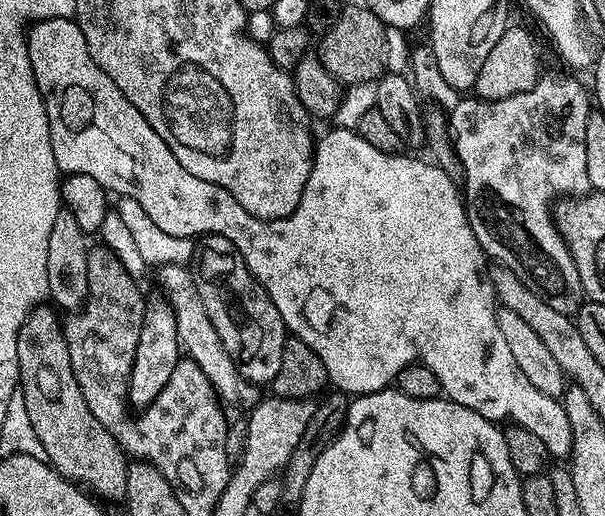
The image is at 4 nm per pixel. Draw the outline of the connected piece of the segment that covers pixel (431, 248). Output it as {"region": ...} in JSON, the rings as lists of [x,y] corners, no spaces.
{"region":[[[56,17],[46,21],[32,22],[27,29],[25,46],[33,78],[47,111],[51,151],[55,151],[55,163],[58,170],[65,175],[71,173],[91,175],[91,179],[95,179],[95,183],[99,183],[110,194],[135,199],[135,203],[139,203],[139,207],[143,207],[143,211],[147,211],[147,216],[155,223],[155,227],[159,227],[159,231],[167,231],[167,235],[190,239],[197,239],[202,235],[216,235],[230,241],[243,259],[243,263],[247,263],[253,278],[267,291],[271,303],[275,303],[286,330],[303,343],[307,343],[307,347],[311,347],[311,351],[315,351],[315,355],[319,355],[319,359],[323,359],[323,367],[327,367],[329,385],[334,390],[345,395],[360,395],[388,389],[396,382],[399,371],[403,371],[403,367],[420,363],[431,367],[431,371],[435,371],[435,379],[439,379],[442,394],[448,400],[459,403],[463,407],[471,407],[471,411],[483,415],[488,421],[502,423],[501,421],[507,420],[505,422],[521,426],[543,441],[550,458],[568,458],[571,453],[571,423],[567,419],[564,404],[558,398],[548,397],[543,395],[543,391],[538,391],[528,381],[527,375],[523,375],[523,371],[519,371],[519,363],[515,363],[515,358],[511,356],[511,347],[507,347],[507,342],[503,340],[503,331],[499,331],[497,322],[499,306],[489,278],[490,262],[481,250],[479,239],[475,239],[475,231],[471,231],[471,223],[465,214],[465,203],[459,192],[458,182],[446,175],[436,163],[430,163],[428,160],[426,160],[427,162],[416,161],[415,158],[405,157],[406,155],[401,153],[378,151],[356,131],[333,127],[333,130],[322,141],[320,138],[316,142],[313,170],[305,184],[299,207],[295,207],[295,211],[291,211],[291,215],[287,215],[283,219],[264,221],[251,215],[251,211],[239,207],[235,195],[223,191],[223,187],[219,187],[215,183],[207,183],[207,179],[199,179],[199,175],[191,175],[191,171],[187,171],[187,167],[183,167],[183,163],[179,163],[179,159],[175,159],[175,155],[171,155],[171,147],[167,147],[167,143],[163,143],[163,139],[159,139],[159,135],[155,135],[155,131],[147,123],[147,119],[143,119],[143,115],[139,115],[139,111],[130,103],[127,95],[123,95],[123,91],[119,91],[119,87],[115,87],[111,75],[107,75],[107,71],[100,69],[95,63],[95,59],[91,59],[87,39],[83,39],[83,31],[79,31],[76,20]]]}

